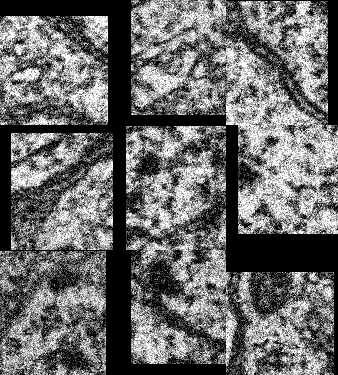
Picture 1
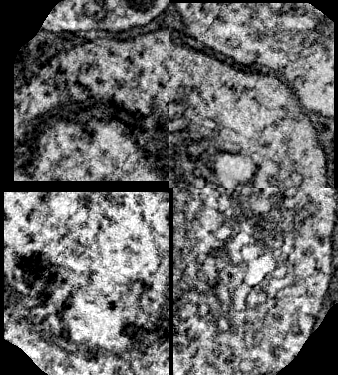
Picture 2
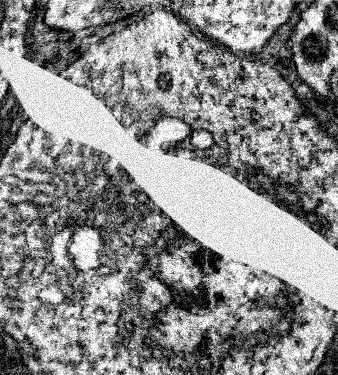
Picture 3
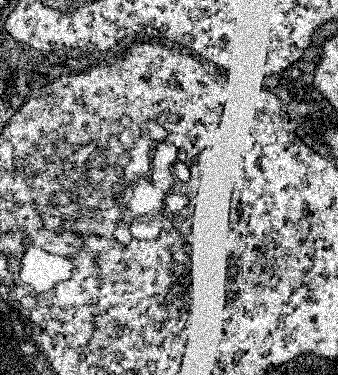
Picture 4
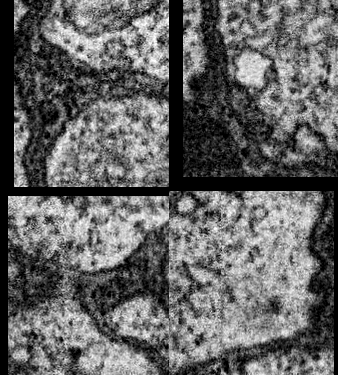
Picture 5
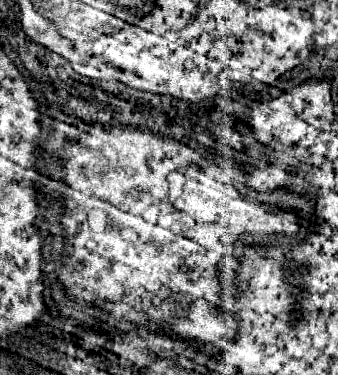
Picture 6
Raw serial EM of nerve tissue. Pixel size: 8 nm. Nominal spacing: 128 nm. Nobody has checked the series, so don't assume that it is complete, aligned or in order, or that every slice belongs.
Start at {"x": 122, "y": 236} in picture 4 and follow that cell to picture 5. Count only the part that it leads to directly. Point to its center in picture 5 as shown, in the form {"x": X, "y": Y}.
{"x": 238, "y": 273}

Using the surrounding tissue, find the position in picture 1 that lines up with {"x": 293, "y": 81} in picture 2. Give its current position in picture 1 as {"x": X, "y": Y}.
{"x": 227, "y": 284}

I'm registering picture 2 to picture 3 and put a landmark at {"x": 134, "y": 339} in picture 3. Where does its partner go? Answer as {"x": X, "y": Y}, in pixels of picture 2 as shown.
{"x": 115, "y": 329}

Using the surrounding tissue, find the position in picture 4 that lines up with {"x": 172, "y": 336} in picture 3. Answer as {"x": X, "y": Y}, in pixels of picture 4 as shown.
{"x": 167, "y": 322}

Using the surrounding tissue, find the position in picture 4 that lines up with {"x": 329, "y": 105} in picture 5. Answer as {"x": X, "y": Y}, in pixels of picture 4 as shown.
{"x": 138, "y": 301}

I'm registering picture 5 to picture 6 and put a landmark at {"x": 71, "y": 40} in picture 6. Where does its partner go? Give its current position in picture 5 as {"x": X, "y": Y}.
{"x": 84, "y": 39}

